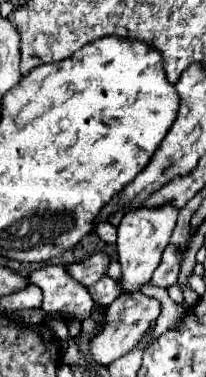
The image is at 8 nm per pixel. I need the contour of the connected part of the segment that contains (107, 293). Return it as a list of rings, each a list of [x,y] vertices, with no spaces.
[[[104,275],[96,285],[92,285],[88,289],[88,293],[92,295],[92,299],[94,299],[96,305],[108,307],[120,295],[120,287],[118,287],[118,283],[114,279],[110,279],[110,277]]]

